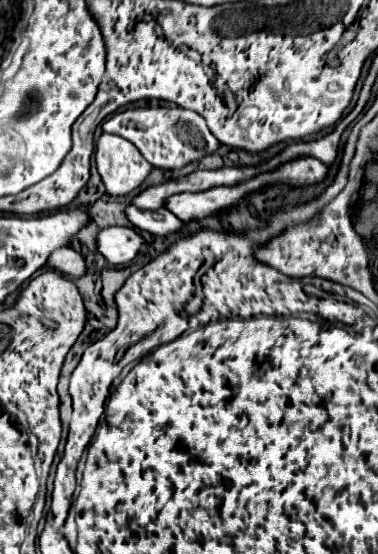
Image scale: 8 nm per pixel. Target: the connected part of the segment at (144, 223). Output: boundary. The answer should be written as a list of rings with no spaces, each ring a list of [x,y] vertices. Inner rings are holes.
[[[130,205],[128,207],[128,219],[134,227],[142,229],[142,231],[148,231],[152,235],[158,235],[158,237],[166,237],[170,233],[178,233],[182,229],[182,221],[172,215],[166,207],[162,207],[160,211],[140,211],[138,207]]]

